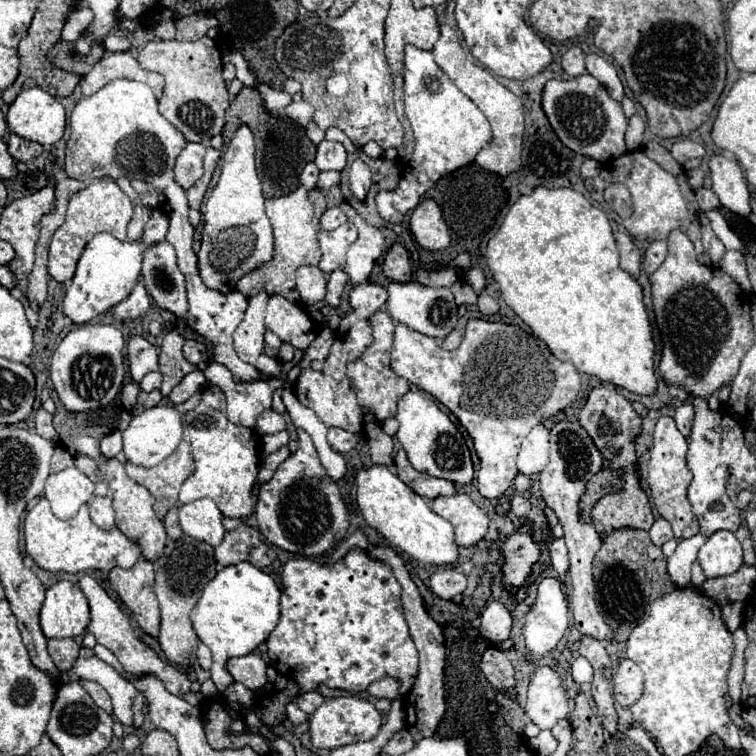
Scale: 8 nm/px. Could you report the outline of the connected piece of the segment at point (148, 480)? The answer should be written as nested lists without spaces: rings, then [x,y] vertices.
[[[181,441],[179,447],[157,467],[143,469],[131,463],[125,463],[127,475],[149,489],[149,493],[155,497],[155,513],[159,519],[165,517],[165,513],[175,507],[179,487],[183,481],[193,473],[193,457],[189,451],[189,443]]]

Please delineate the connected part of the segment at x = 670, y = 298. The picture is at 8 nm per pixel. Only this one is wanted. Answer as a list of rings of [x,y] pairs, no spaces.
[[[671,231],[667,259],[649,277],[655,321],[663,341],[659,373],[665,383],[709,399],[715,389],[737,375],[741,359],[753,345],[753,323],[743,289],[721,269],[701,265],[693,249],[685,233]]]

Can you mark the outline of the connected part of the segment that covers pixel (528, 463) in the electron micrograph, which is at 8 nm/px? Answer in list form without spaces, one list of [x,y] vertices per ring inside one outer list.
[[[537,425],[531,429],[531,433],[525,437],[523,447],[517,457],[517,469],[519,473],[533,477],[543,471],[543,467],[549,463],[549,431],[545,425]]]

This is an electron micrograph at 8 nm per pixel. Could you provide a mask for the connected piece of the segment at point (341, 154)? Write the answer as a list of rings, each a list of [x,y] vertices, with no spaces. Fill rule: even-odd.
[[[323,141],[317,147],[317,167],[321,171],[325,169],[335,169],[335,171],[343,171],[347,165],[347,151],[341,143],[333,143],[333,141]]]

